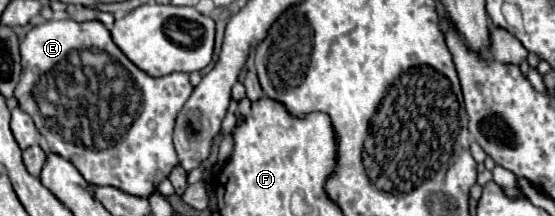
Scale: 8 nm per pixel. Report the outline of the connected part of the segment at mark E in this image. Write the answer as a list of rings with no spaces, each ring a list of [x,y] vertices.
[[[52,19],[28,31],[20,43],[22,75],[16,87],[20,109],[26,111],[48,143],[50,153],[68,159],[92,185],[112,185],[130,195],[148,197],[178,165],[172,129],[178,111],[192,93],[188,75],[172,73],[160,79],[140,71],[112,41],[100,21],[78,23]]]

